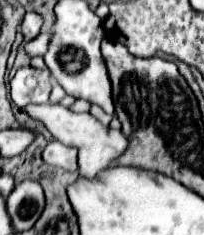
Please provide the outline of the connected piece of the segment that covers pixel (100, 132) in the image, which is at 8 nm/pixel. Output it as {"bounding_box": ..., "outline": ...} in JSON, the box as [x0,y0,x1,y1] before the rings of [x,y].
{"bounding_box":[23,103,127,177],"outline":[[[45,103],[45,105],[31,105],[23,109],[31,119],[41,121],[53,139],[75,145],[79,149],[79,175],[81,177],[95,177],[101,169],[115,165],[115,159],[127,149],[127,139],[121,131],[101,125],[91,113],[73,113],[69,107],[63,107],[61,103]]]}

